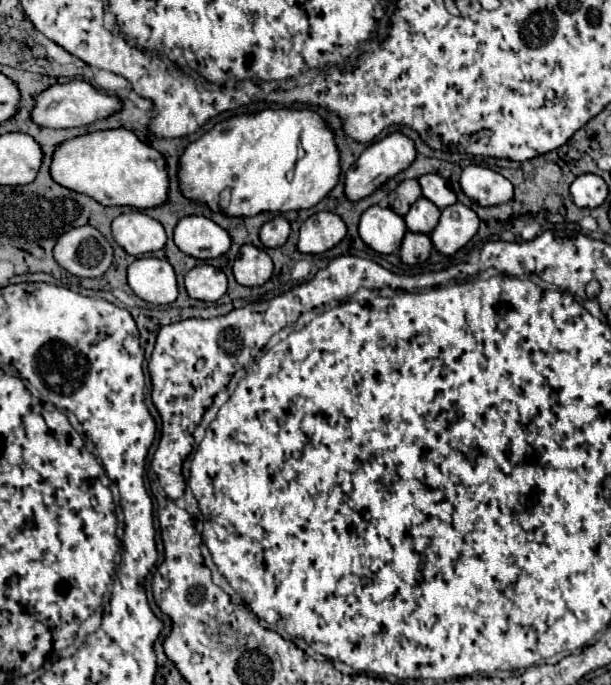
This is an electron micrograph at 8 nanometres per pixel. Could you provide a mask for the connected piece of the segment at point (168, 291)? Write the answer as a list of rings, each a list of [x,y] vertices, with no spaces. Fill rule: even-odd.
[[[138,258],[128,266],[128,284],[132,292],[150,304],[172,304],[178,296],[176,274],[168,260]]]

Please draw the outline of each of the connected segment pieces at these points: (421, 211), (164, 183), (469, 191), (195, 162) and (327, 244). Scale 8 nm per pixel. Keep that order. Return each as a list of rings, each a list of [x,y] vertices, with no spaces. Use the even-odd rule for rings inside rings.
[[[418,198],[412,204],[410,212],[404,216],[404,220],[406,220],[406,226],[410,232],[430,234],[440,220],[440,210],[434,204],[430,204],[430,200]]]
[[[126,128],[118,130],[98,130],[90,134],[82,134],[70,140],[64,140],[56,146],[50,162],[50,176],[54,182],[58,182],[64,188],[70,188],[74,192],[86,194],[94,198],[96,202],[104,206],[132,206],[138,210],[158,206],[166,200],[168,192],[168,174],[166,174],[166,162],[162,160],[162,154],[150,148],[148,144],[140,142],[134,132]]]
[[[466,166],[460,176],[462,192],[480,206],[498,206],[514,196],[510,180],[484,166]]]
[[[262,110],[248,116],[232,116],[216,124],[178,158],[178,188],[184,198],[216,210],[222,190],[230,190],[226,216],[246,218],[260,212],[290,212],[316,206],[340,178],[340,156],[334,134],[310,110]],[[294,146],[304,146],[304,158],[296,160]],[[288,172],[294,172],[288,180]]]
[[[318,212],[300,226],[298,250],[304,254],[322,254],[334,248],[346,236],[346,224],[332,212]]]

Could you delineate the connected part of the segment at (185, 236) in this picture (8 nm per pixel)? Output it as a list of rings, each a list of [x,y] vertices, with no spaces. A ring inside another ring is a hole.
[[[186,216],[178,220],[174,228],[174,242],[180,252],[196,260],[218,258],[230,248],[228,232],[204,216]]]

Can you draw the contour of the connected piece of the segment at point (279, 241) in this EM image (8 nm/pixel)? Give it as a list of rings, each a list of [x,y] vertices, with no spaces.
[[[276,216],[262,226],[260,242],[266,248],[278,248],[288,240],[288,234],[290,234],[290,224],[282,216]]]

